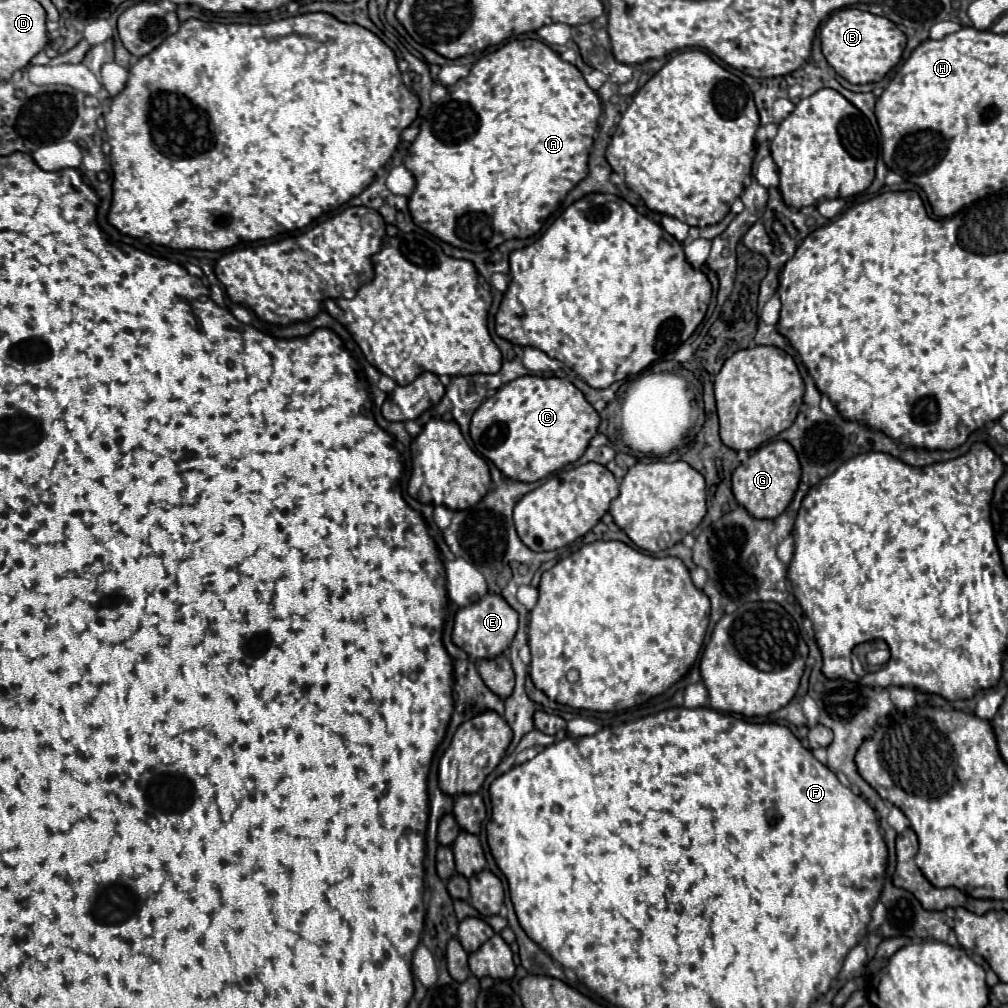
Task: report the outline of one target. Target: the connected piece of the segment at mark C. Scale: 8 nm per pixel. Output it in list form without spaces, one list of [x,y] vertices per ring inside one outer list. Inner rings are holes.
[[[521,376],[513,382],[501,386],[489,400],[485,400],[471,418],[471,438],[475,450],[491,460],[507,478],[519,482],[537,482],[547,478],[549,474],[565,468],[567,464],[577,462],[591,438],[597,434],[601,424],[595,408],[585,400],[585,396],[563,378],[541,378],[541,376]]]

